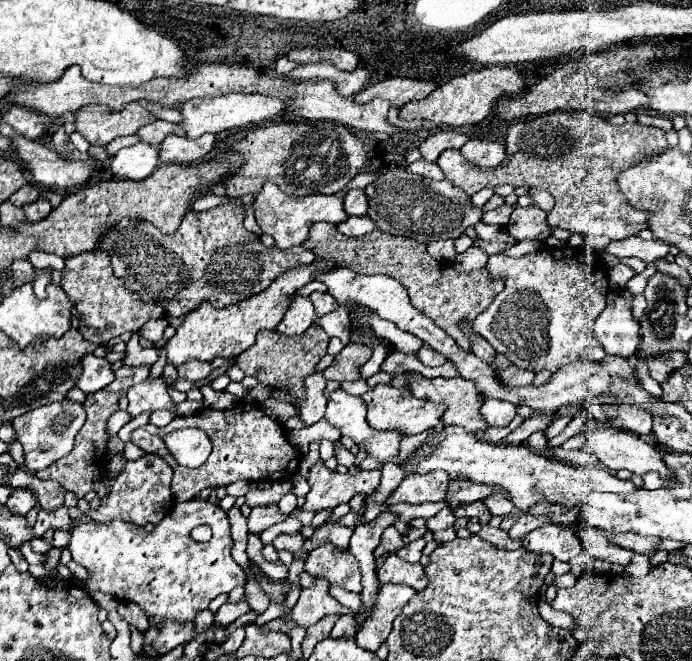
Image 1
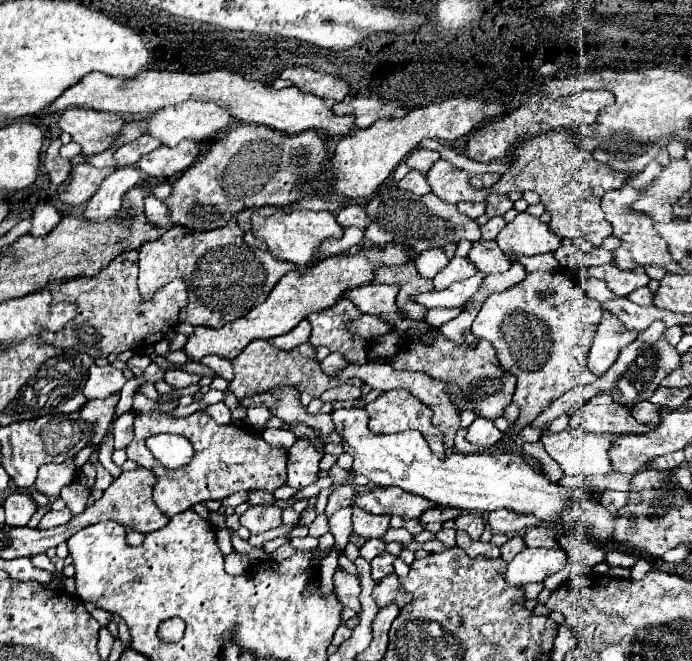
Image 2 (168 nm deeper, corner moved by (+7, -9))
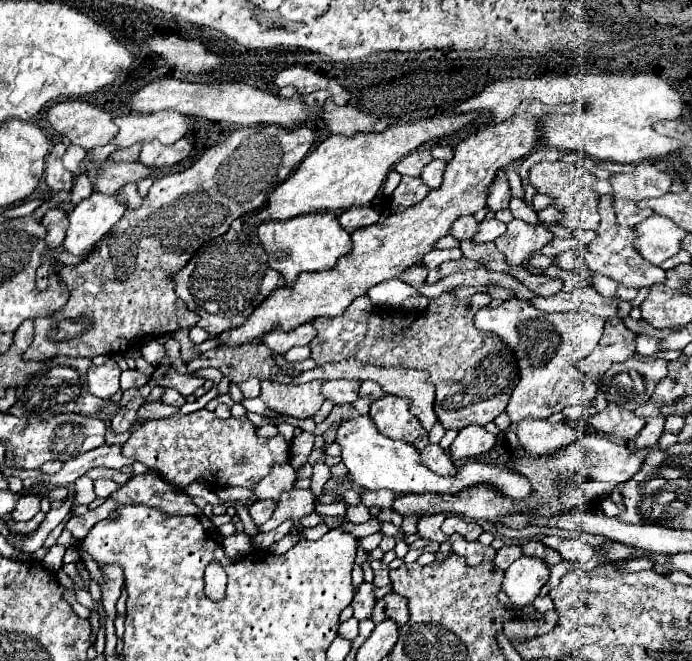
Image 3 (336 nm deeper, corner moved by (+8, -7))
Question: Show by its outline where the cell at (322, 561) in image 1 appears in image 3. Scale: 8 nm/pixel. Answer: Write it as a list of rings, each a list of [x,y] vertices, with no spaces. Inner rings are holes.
[[[360,583],[356,587],[356,595],[354,595],[354,601],[352,601],[352,609],[354,609],[354,617],[358,621],[362,619],[368,619],[372,615],[372,607],[374,607],[374,593],[372,593],[372,583]]]

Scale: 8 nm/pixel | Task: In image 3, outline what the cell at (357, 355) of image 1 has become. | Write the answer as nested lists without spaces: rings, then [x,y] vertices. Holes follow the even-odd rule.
[[[338,379],[338,381],[322,383],[322,395],[330,399],[334,405],[354,403],[358,399],[358,389],[360,389],[360,381],[352,381],[352,379]]]

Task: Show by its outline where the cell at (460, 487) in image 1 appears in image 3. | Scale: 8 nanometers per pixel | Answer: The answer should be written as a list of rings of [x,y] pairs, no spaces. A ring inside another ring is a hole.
[[[436,513],[436,515],[432,515],[432,517],[420,517],[420,521],[418,521],[418,535],[422,537],[422,539],[430,539],[430,541],[438,541],[438,543],[442,543],[442,541],[446,541],[448,537],[442,533],[442,529],[440,529],[440,525],[444,523],[444,519],[446,519],[446,513]]]

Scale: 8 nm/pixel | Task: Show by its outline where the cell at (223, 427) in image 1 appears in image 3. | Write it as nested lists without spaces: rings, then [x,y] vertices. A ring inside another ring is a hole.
[[[200,409],[190,415],[170,415],[162,419],[146,419],[132,435],[130,439],[122,445],[122,455],[124,457],[134,457],[136,461],[144,463],[146,467],[158,471],[166,483],[176,487],[178,491],[184,491],[190,483],[206,483],[218,489],[226,487],[256,487],[260,479],[264,479],[274,465],[278,463],[288,463],[288,443],[282,435],[276,435],[272,439],[260,439],[254,435],[256,427],[244,417],[244,419],[218,419],[214,411]]]

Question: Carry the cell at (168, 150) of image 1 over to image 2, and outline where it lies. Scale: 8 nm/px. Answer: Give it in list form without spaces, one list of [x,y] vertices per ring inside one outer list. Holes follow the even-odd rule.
[[[183,141],[177,147],[165,147],[147,153],[139,161],[139,169],[149,177],[171,177],[179,171],[185,171],[195,157],[199,155],[199,147],[195,141]]]

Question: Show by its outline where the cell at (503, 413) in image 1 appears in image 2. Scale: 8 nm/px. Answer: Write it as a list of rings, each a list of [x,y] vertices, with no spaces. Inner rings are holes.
[[[477,417],[469,429],[467,429],[467,441],[473,445],[495,445],[499,443],[499,439],[503,437],[503,433],[493,425],[493,421],[489,419],[481,419]]]

